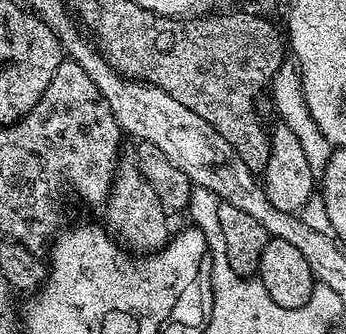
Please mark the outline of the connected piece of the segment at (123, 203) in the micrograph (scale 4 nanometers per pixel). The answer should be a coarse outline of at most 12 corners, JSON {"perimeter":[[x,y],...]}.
{"perimeter":[[120,159],[106,227],[132,253],[166,246],[169,213]]}

